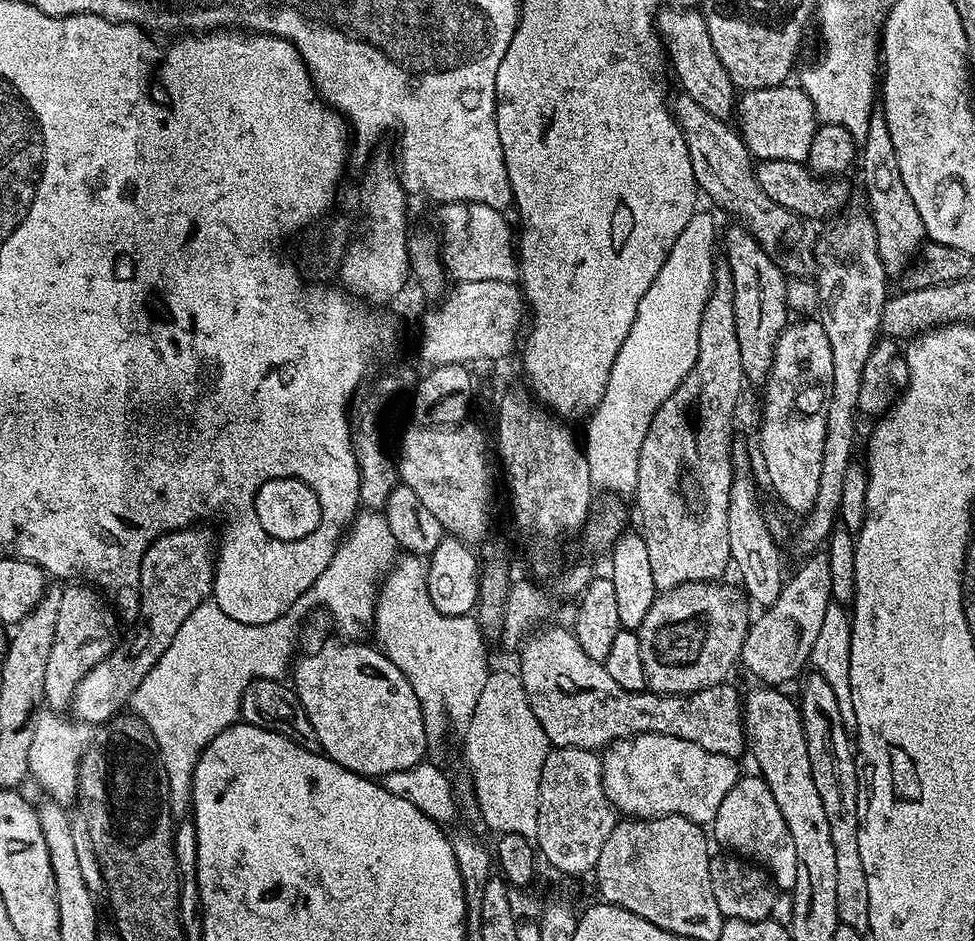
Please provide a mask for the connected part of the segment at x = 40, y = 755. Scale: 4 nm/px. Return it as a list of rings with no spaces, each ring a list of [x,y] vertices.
[[[44,696],[38,698],[42,702],[34,704],[36,711],[31,723],[33,739],[28,753],[29,777],[35,780],[49,799],[70,808],[77,801],[77,771],[80,768],[81,754],[95,742],[98,728],[95,724],[60,720],[51,709],[43,705]]]

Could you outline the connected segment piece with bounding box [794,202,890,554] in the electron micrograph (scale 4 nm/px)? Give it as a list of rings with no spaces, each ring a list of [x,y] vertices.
[[[849,203],[846,211],[837,215],[829,224],[832,225],[825,230],[824,237],[814,244],[814,283],[820,299],[818,319],[826,330],[826,338],[830,338],[830,358],[834,358],[834,370],[830,381],[832,393],[828,396],[828,413],[822,416],[825,441],[818,498],[814,498],[814,506],[801,519],[804,521],[801,522],[800,529],[796,528],[794,532],[796,548],[803,554],[817,551],[831,536],[832,527],[838,522],[842,484],[847,468],[854,463],[852,451],[856,448],[856,428],[852,423],[858,417],[862,366],[866,364],[866,358],[876,344],[883,304],[890,297],[890,277],[879,258],[874,222],[868,208],[863,203]]]

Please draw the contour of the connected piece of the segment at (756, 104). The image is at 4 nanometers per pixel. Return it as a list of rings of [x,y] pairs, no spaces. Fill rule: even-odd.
[[[785,82],[773,88],[753,88],[745,91],[738,100],[738,131],[748,152],[757,161],[807,161],[810,146],[818,127],[815,106],[802,87],[791,88]]]

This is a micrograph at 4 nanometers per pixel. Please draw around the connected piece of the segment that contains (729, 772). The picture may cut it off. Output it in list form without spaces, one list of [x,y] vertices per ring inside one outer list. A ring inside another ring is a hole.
[[[642,734],[641,736],[630,736],[627,740],[616,740],[609,744],[602,752],[602,763],[604,766],[604,789],[610,798],[610,802],[616,808],[617,813],[623,814],[628,818],[647,818],[650,816],[685,816],[687,820],[693,820],[695,824],[701,826],[711,825],[718,814],[718,806],[722,806],[722,798],[726,798],[726,794],[730,794],[730,790],[736,785],[737,780],[742,775],[742,769],[736,765],[737,761],[730,756],[722,754],[714,754],[702,750],[702,746],[698,746],[694,742],[686,742],[682,738],[674,738],[666,734]]]

